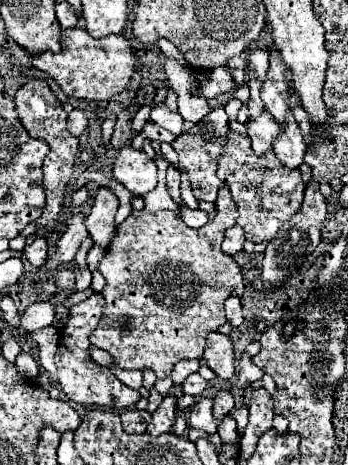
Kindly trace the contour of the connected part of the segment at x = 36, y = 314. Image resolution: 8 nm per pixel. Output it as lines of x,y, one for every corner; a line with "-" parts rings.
34,302
22,314
22,328
28,332
52,326
54,306
50,302

